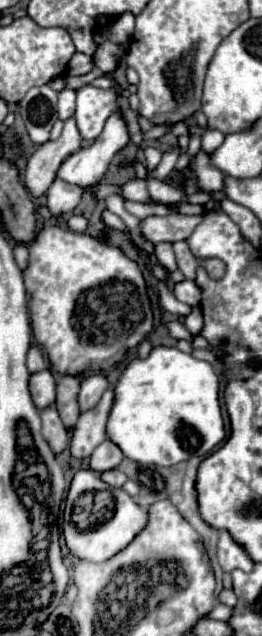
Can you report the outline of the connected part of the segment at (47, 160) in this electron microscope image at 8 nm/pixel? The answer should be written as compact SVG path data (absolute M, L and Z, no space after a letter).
M68 118L64 122L62 136L56 142L46 142L42 144L28 160L26 172L24 172L24 184L32 196L42 196L50 188L52 180L56 178L56 172L60 164L80 150L82 146L82 136L76 128L74 118Z

